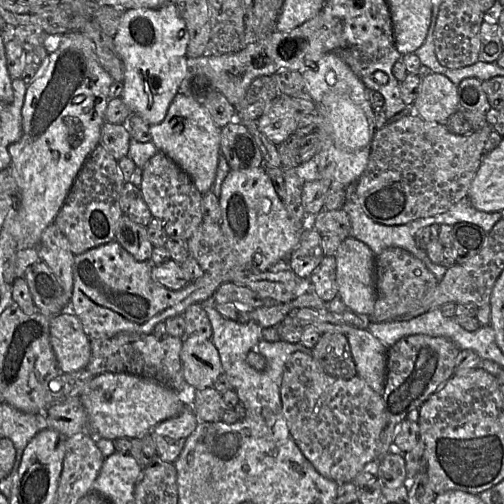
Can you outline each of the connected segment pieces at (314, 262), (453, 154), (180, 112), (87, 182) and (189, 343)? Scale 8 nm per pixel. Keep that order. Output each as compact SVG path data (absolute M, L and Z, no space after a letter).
M306 227L297 247L289 255L291 269L300 278L309 278L324 258L322 234L313 227Z
M418 115L388 121L374 137L367 166L358 181L353 200L369 218L383 225L401 225L418 218L442 214L467 196L492 131L493 126L487 122L478 131L456 135L450 132L446 123L429 122Z
M178 93L171 101L165 118L150 125L149 131L157 151L175 161L191 177L201 194L212 190L220 155L221 128L213 122L203 105Z
M97 145L89 154L54 223L65 235L74 255L82 254L98 246L115 241L118 222L123 215L121 197L124 178L118 161L102 146Z
M202 335L183 337L180 358L188 389L212 387L222 373L222 363L215 345Z

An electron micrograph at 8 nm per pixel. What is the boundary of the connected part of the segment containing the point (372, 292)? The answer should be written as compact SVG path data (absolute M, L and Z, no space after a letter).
M348 237L334 256L339 298L350 311L370 316L376 299L375 255L366 244Z

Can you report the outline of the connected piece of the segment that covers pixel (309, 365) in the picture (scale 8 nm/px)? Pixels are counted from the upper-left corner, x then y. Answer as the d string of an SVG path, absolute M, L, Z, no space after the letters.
M298 351L291 355L285 365L281 382L281 401L282 410L295 443L298 445L304 456L322 476L333 480L338 484L351 482L367 463L373 461L377 457L381 433L385 425L383 395L375 392L360 376L356 375L350 379L341 379L330 376L322 370L312 355Z

